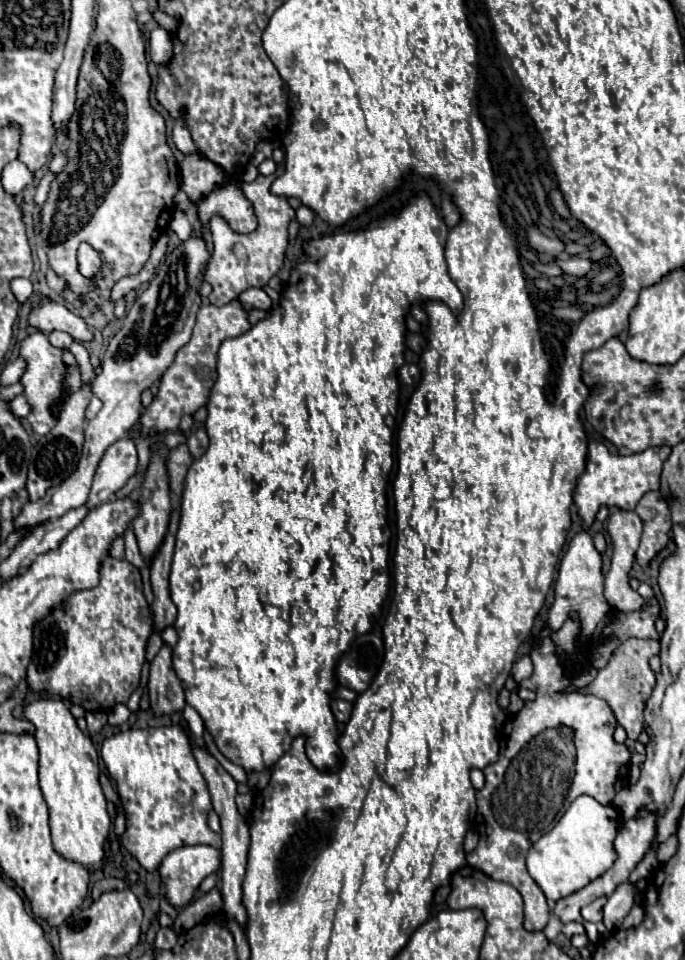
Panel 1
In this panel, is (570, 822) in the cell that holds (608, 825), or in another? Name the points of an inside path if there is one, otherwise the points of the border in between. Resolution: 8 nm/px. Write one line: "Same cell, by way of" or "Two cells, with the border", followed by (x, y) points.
Same cell, by way of (589, 820)

